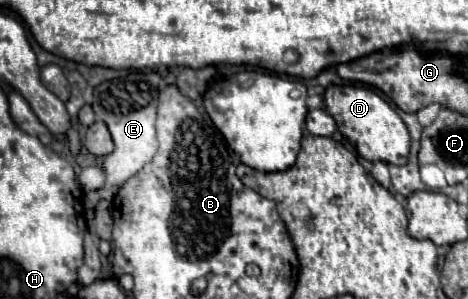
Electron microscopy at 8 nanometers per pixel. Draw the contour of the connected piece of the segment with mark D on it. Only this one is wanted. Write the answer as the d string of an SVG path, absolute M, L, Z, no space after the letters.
M363 85L330 86L324 94L324 104L326 104L326 112L336 120L336 126L338 126L340 134L356 148L360 158L364 158L368 162L380 160L384 164L396 164L396 166L404 166L408 162L408 154L410 154L408 128L404 126L402 118L372 88Z

